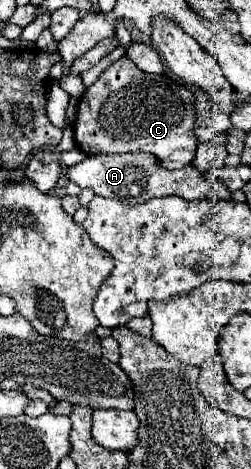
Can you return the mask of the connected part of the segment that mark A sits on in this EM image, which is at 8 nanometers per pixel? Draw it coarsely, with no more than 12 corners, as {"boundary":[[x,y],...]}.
{"boundary":[[141,152],[87,156],[65,176],[131,206],[229,200],[221,182]]}

